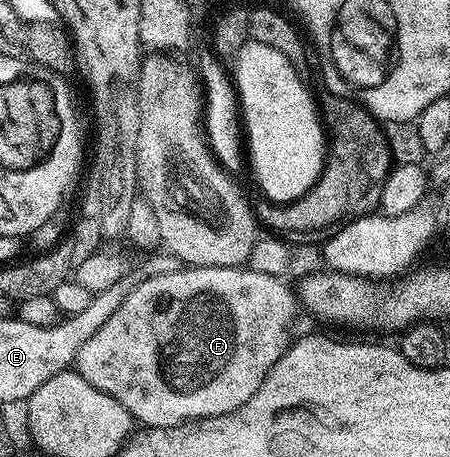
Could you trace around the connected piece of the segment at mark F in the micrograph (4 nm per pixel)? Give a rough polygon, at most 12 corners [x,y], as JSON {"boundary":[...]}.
{"boundary":[[256,267],[148,279],[76,371],[139,426],[244,407],[292,344]]}

